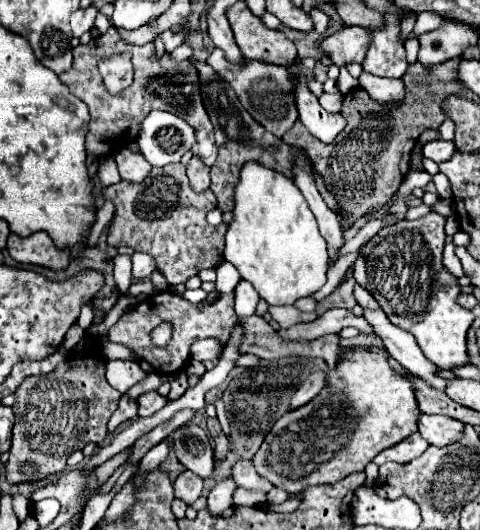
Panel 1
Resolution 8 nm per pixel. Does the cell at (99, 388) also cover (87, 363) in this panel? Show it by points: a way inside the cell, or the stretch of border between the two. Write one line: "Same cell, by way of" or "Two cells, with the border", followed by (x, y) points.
Same cell, by way of (89, 376)

